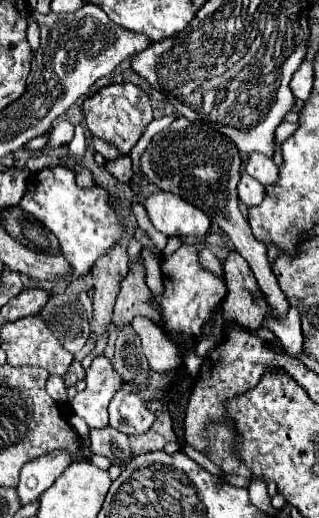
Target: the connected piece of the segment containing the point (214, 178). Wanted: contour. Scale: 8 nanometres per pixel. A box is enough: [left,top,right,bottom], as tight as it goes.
[140,116,290,322]

